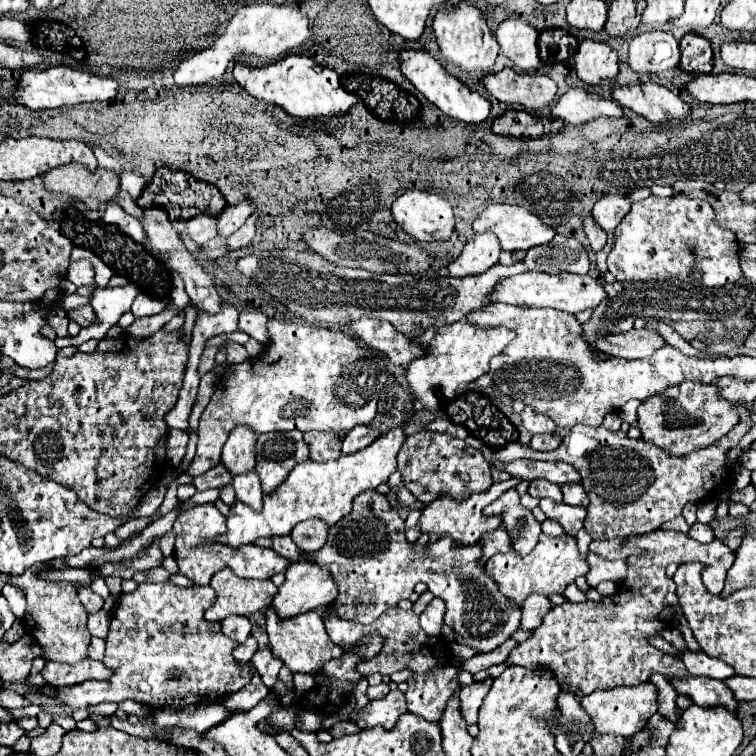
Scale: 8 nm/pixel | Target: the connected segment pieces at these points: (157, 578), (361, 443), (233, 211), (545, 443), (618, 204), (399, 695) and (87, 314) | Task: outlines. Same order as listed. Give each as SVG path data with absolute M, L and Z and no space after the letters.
M161 566L151 568L151 570L147 570L147 572L137 572L137 574L133 576L133 580L135 580L137 584L141 584L141 582L163 582L163 580L167 580L167 578L169 578L169 572L167 572L165 568L161 568Z
M359 426L359 428L353 428L353 430L345 436L341 452L343 452L343 454L355 454L357 450L369 446L377 436L379 436L379 432L373 430L371 426Z
M241 202L237 206L227 206L219 216L217 216L217 236L219 238L229 238L237 228L243 226L243 222L253 214L251 202Z
M535 434L531 438L531 442L529 442L529 448L531 450L537 450L537 452L549 452L549 450L559 448L559 444L561 444L561 438L555 436L555 434L547 434L547 436Z
M603 196L595 206L593 206L593 218L595 222L609 234L615 230L615 226L619 224L619 220L623 220L623 216L629 212L631 204L625 196Z
M391 690L381 700L367 702L359 714L357 714L357 726L359 728L373 728L383 726L385 730L391 730L401 714L407 712L405 694L401 690Z
M79 306L71 312L67 312L67 316L71 320L75 320L79 326L89 326L89 324L95 322L95 310L91 306Z

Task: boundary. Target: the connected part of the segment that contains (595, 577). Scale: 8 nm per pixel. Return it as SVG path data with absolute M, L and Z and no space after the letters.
M593 552L587 556L587 564L589 564L589 572L585 578L589 586L597 586L603 580L611 580L611 582L623 580L627 572L625 560L605 560Z

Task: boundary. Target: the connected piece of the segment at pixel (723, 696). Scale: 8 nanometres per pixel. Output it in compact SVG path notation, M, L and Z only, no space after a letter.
M685 676L683 680L675 680L673 688L677 694L687 694L697 706L725 706L729 712L737 712L737 700L725 682L713 680L707 676Z

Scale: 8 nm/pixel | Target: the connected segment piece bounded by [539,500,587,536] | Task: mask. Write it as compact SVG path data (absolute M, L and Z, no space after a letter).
M541 500L541 510L547 514L547 518L559 522L563 530L569 536L575 536L583 528L583 520L587 516L587 510L581 506L569 506L563 502L553 502L553 500Z

